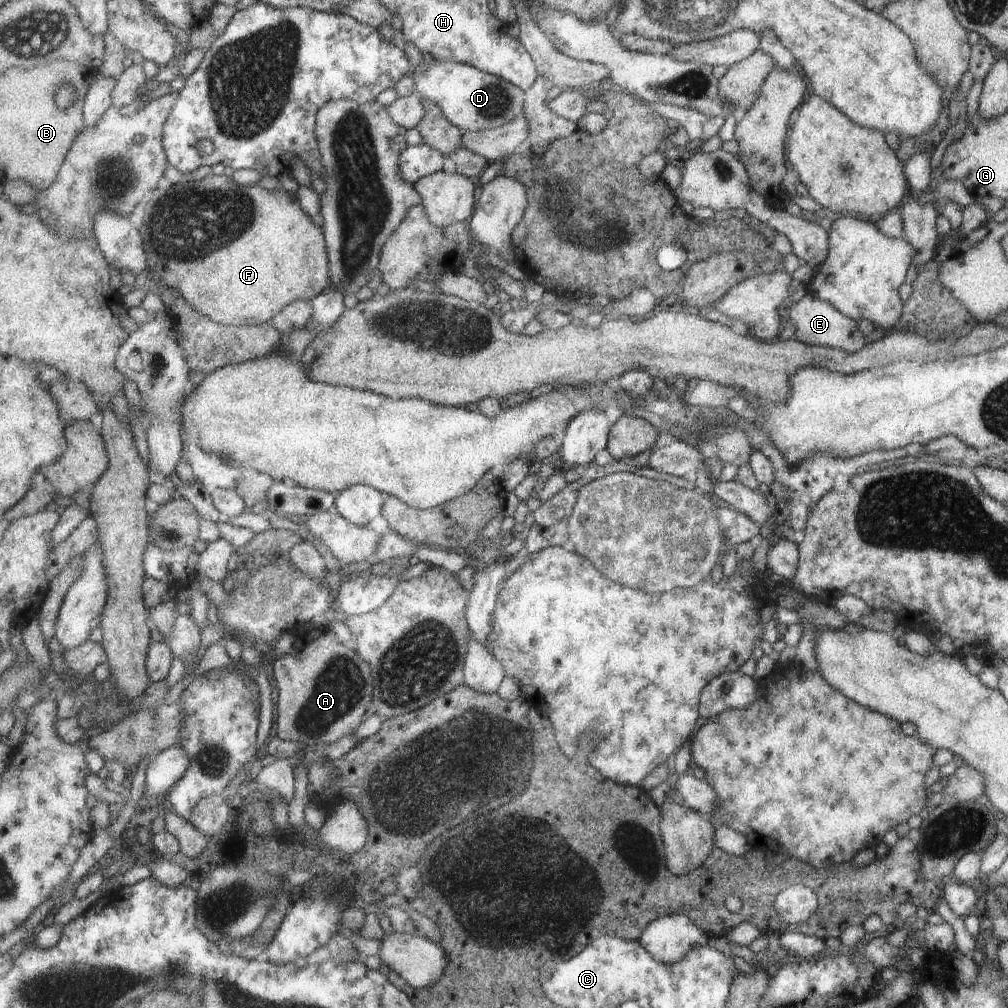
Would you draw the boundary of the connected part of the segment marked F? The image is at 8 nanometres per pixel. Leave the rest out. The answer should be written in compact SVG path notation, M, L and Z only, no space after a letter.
M208 175L200 179L199 182L189 182L189 184L177 184L168 189L157 189L153 192L144 206L139 208L143 225L139 228L142 236L143 248L148 258L148 275L145 284L141 288L135 288L129 294L121 296L125 310L133 306L141 306L143 298L149 294L159 294L160 289L170 287L178 291L182 297L193 305L193 308L202 315L208 316L213 322L222 325L251 326L271 322L277 314L283 312L285 307L298 300L311 301L319 296L325 289L333 284L334 277L329 266L328 246L326 244L323 228L318 227L312 218L304 211L300 200L295 194L289 194L287 191L270 191L264 189L261 185L254 187L244 187L237 184L234 178L228 178L225 175Z

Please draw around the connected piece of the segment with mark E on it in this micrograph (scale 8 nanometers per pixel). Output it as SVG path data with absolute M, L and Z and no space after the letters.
M804 295L797 302L788 302L788 307L789 324L794 328L795 340L808 345L842 350L846 353L856 353L865 343L865 337L857 330L856 321L843 316L825 301L815 299L811 295Z

